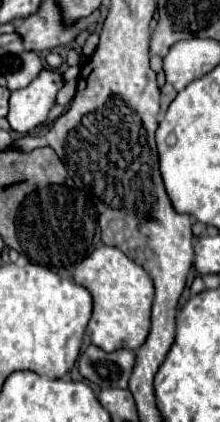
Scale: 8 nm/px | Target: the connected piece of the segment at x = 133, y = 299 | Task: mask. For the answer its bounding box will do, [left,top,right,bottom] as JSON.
[74,246,154,352]

